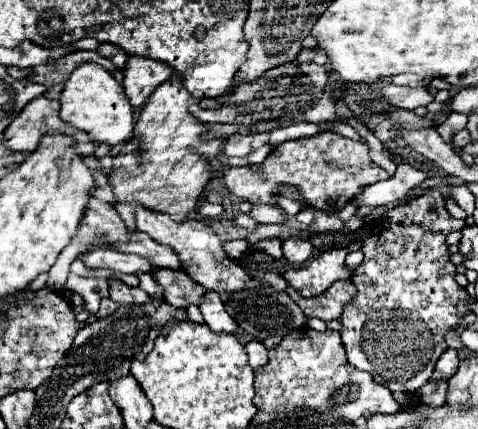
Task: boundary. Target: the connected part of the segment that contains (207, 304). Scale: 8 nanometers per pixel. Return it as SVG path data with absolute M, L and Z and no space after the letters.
M206 291L204 297L202 297L202 303L200 303L200 311L204 315L204 321L206 325L212 329L212 331L222 331L222 333L234 333L236 331L236 321L228 315L228 311L224 309L224 303L220 299L218 293L214 291Z

